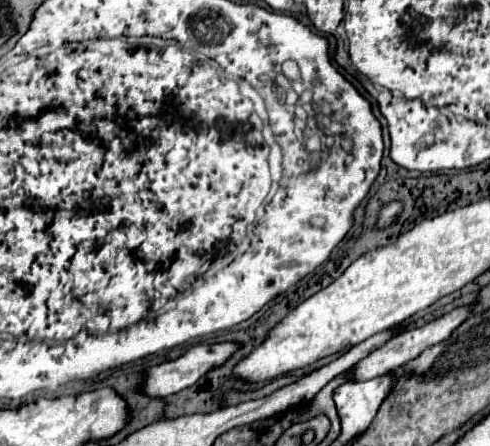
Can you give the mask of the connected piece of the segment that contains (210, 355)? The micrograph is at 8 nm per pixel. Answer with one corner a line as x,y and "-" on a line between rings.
219,342
219,344
211,344
211,346
207,346
207,344
193,346
181,358
171,360
171,362
163,362
159,366
149,368
147,374
145,374
145,380
143,380
143,392
149,394
149,396
153,396
153,398
165,398
165,396
177,394
177,392
193,386
209,370
223,366
239,348
241,348
241,344
237,344
237,342

